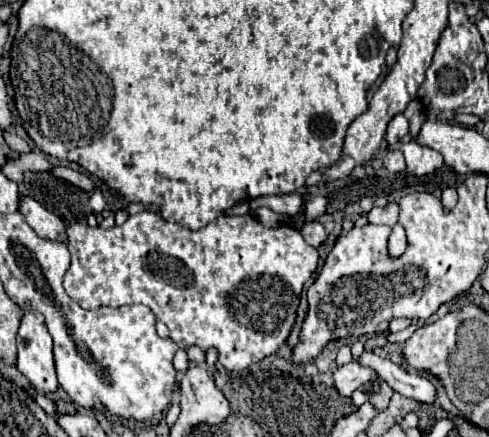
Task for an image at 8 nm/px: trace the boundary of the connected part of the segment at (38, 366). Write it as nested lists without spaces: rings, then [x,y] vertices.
[[[25,311],[17,333],[17,349],[19,349],[17,369],[29,379],[29,383],[41,393],[55,393],[59,389],[59,383],[57,383],[55,363],[53,363],[53,341],[43,323],[43,317],[37,311]]]

